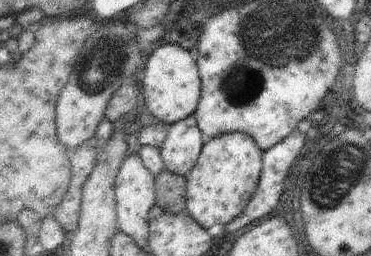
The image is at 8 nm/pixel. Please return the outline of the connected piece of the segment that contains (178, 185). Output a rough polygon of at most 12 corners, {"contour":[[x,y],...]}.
{"contour":[[169,171],[154,180],[156,205],[184,212],[187,178]]}

